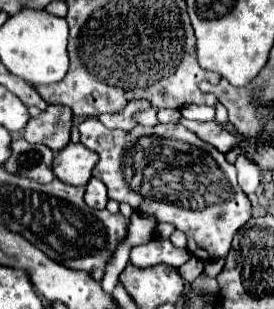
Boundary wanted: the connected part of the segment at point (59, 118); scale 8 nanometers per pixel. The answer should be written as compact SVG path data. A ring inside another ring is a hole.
M47 106L39 116L31 118L25 126L23 138L27 142L39 142L49 146L53 152L59 152L69 144L71 132L71 108L67 106Z

